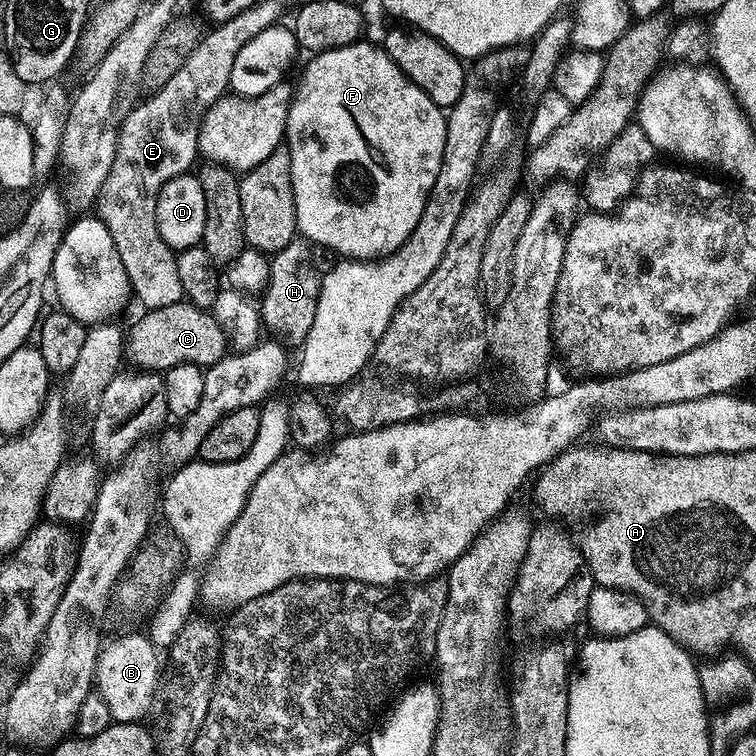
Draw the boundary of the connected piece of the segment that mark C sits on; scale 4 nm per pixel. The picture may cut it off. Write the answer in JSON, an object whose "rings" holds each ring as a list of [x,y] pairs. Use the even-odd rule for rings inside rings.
{"rings":[[[181,302],[143,314],[145,316],[126,332],[126,356],[136,363],[133,365],[137,369],[163,374],[179,364],[207,366],[221,360],[229,351],[228,338],[211,311]]]}

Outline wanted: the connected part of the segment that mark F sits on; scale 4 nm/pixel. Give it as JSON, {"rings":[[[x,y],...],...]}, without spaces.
{"rings":[[[357,42],[350,46],[342,46],[338,50],[326,50],[315,53],[312,60],[304,68],[304,74],[294,88],[290,114],[286,118],[284,138],[290,150],[290,178],[294,190],[294,210],[296,211],[296,226],[299,235],[313,245],[321,244],[332,252],[337,252],[337,257],[349,260],[378,260],[381,256],[389,256],[396,252],[406,238],[418,226],[418,218],[422,218],[422,210],[426,206],[428,192],[438,178],[438,170],[442,166],[444,147],[446,146],[446,119],[445,109],[439,108],[406,74],[402,74],[400,67],[389,58],[383,47]]]}

